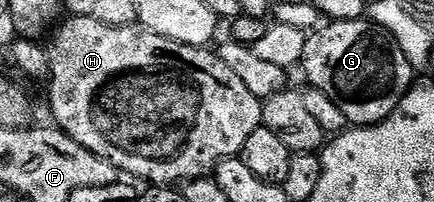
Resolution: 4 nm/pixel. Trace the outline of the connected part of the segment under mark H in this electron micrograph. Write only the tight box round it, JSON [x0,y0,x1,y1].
[48,16,263,186]

